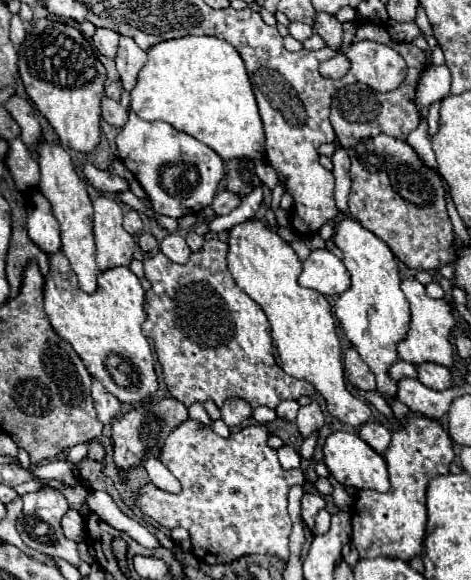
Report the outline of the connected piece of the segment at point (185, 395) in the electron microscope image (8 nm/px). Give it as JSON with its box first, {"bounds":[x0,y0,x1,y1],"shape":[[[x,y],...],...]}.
{"bounds":[143,240,315,408],"shape":[[[205,240],[203,248],[191,254],[187,264],[171,262],[163,252],[147,258],[145,278],[151,282],[151,290],[145,292],[145,312],[147,320],[143,324],[143,334],[153,340],[157,358],[163,366],[163,378],[167,390],[173,398],[183,402],[187,408],[195,402],[213,400],[217,408],[223,406],[227,398],[241,398],[251,404],[251,408],[267,406],[275,408],[283,400],[297,400],[301,396],[313,396],[315,388],[305,382],[285,374],[273,356],[271,326],[261,306],[253,302],[233,280],[227,270],[227,250],[229,246],[221,240]]]}

